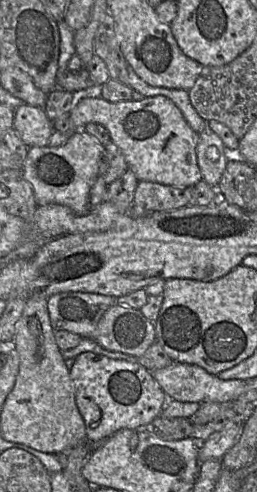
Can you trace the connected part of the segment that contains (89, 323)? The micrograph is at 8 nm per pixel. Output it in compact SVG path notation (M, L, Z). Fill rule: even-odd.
M74 291L57 293L48 297L47 307L53 330L67 330L82 337L80 343L76 347L61 352L64 360L75 359L75 357L83 352L93 352L96 354L105 355L112 359L137 361L138 358L134 358L130 355L106 350L102 348L94 339L92 339L95 335L95 331L101 317L108 308L114 304L117 304L116 301L117 298L113 296Z

